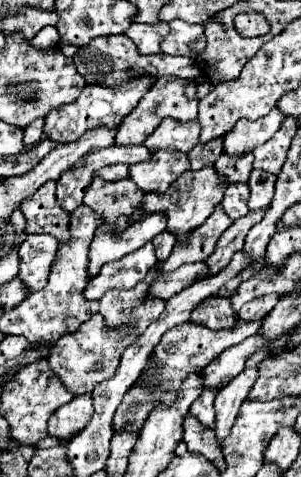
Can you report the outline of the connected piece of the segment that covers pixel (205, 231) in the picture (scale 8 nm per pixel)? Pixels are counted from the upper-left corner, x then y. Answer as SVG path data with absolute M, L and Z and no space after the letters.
M217 206L215 212L211 214L211 218L207 218L207 222L203 222L203 226L199 226L199 230L195 230L195 234L191 234L191 242L187 242L187 246L175 246L171 252L171 258L161 262L161 266L157 266L157 268L161 272L173 272L181 264L203 262L215 250L219 236L231 224L233 224L233 220L223 212L221 206Z

